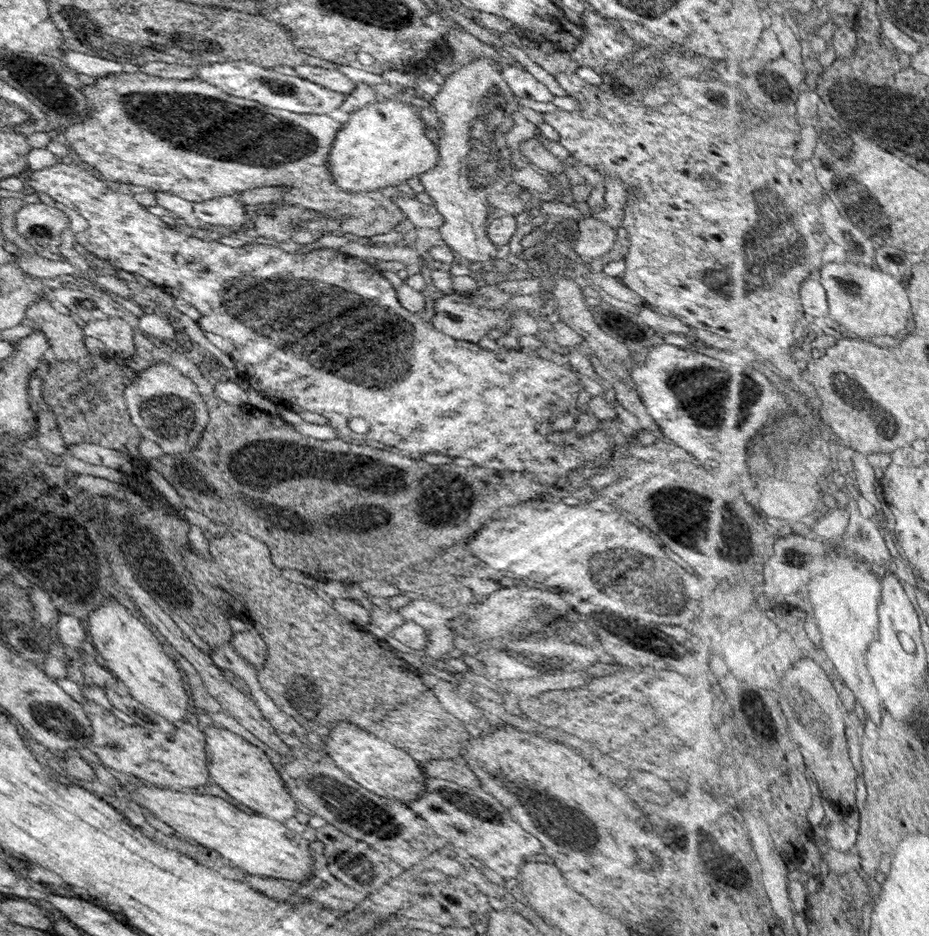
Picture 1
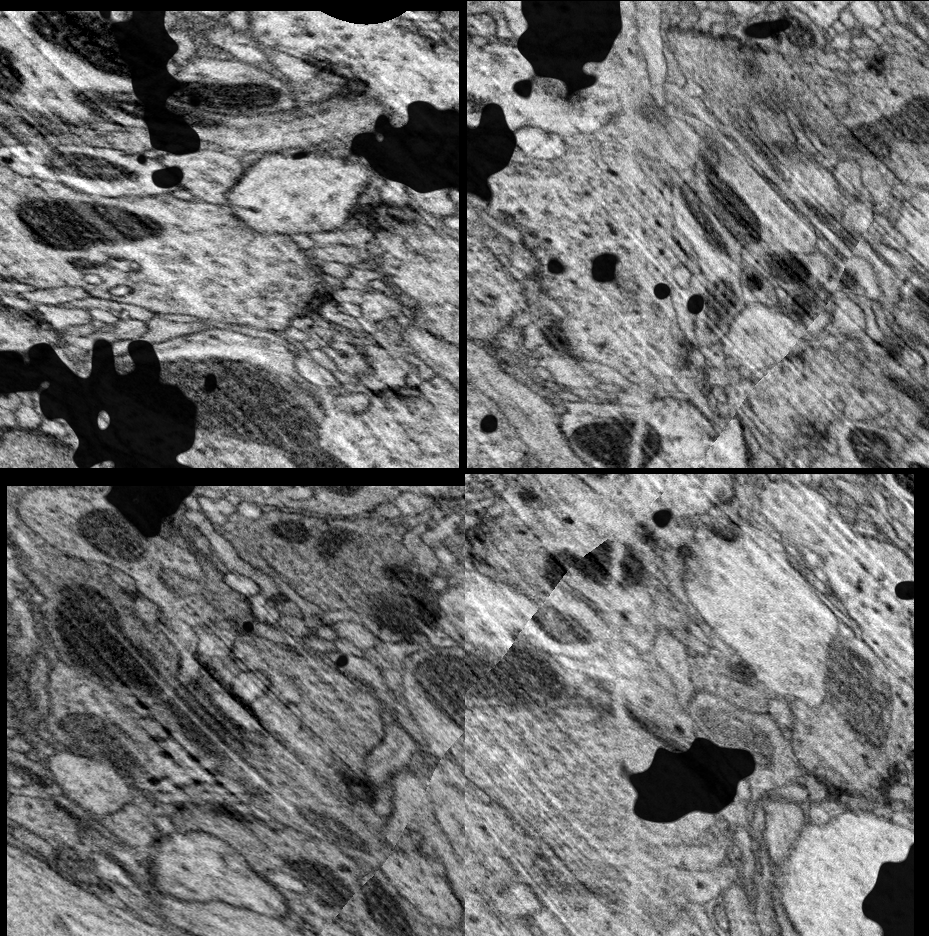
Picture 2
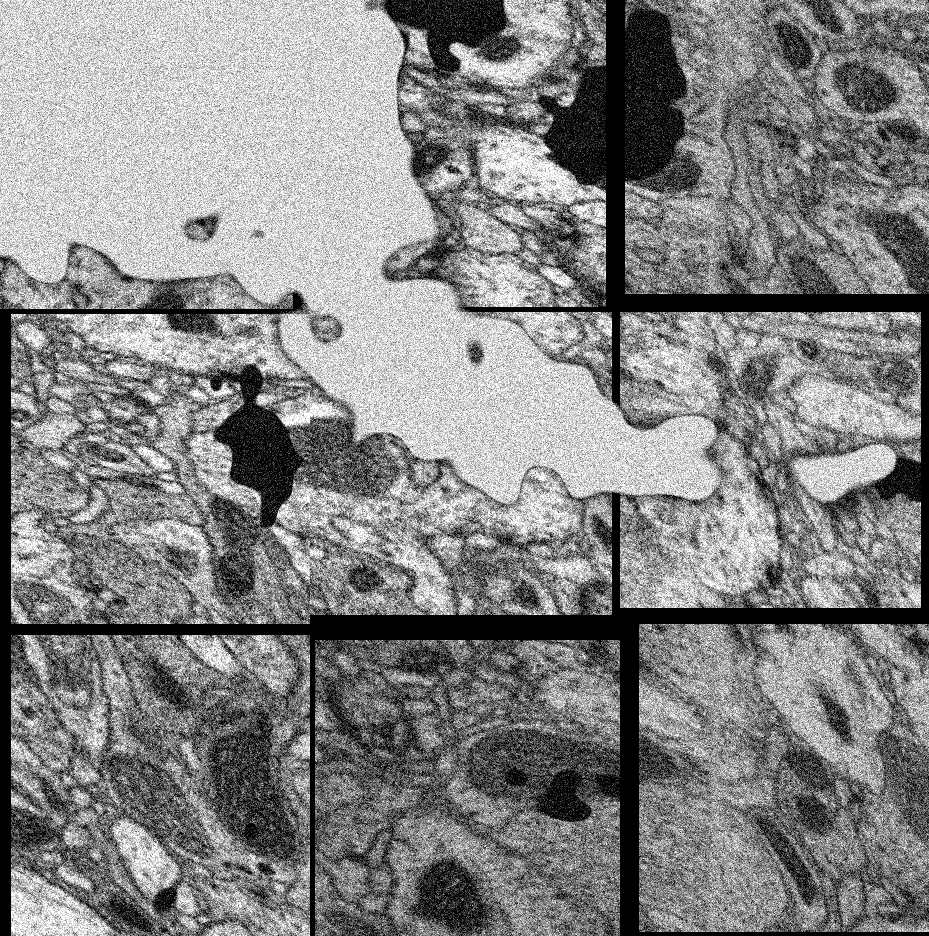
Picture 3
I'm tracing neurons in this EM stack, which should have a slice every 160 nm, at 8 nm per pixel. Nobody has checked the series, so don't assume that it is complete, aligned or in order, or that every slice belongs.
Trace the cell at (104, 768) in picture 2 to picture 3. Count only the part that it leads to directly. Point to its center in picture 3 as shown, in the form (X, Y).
(152, 871)

